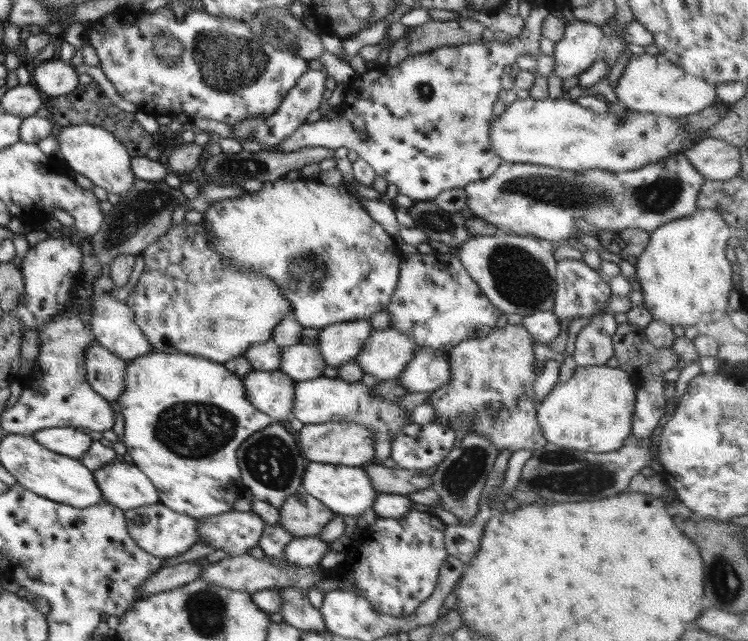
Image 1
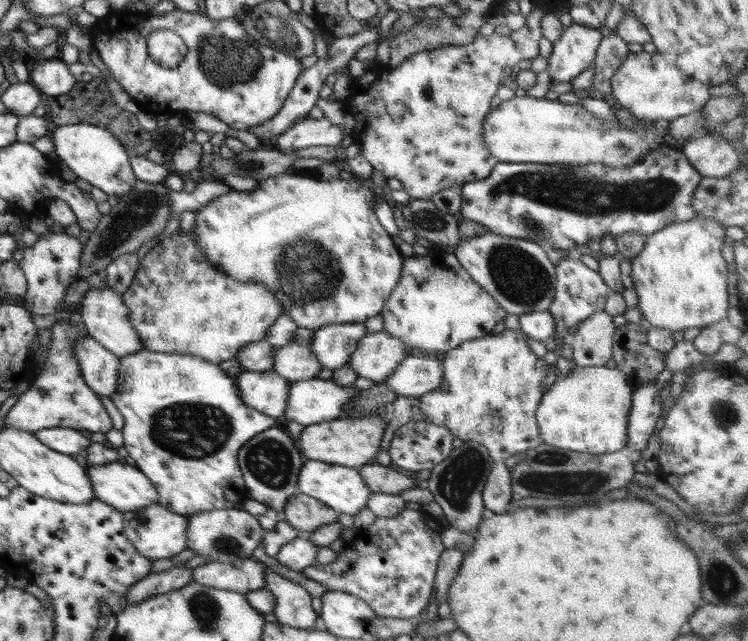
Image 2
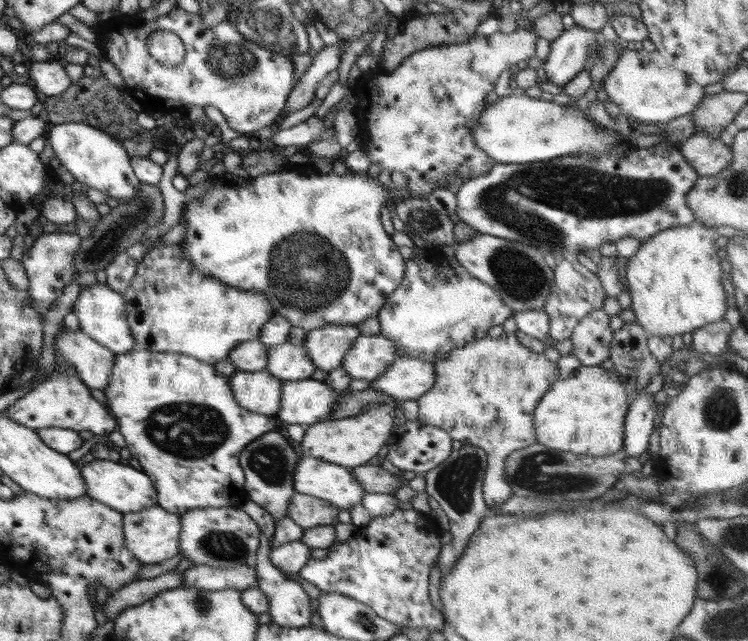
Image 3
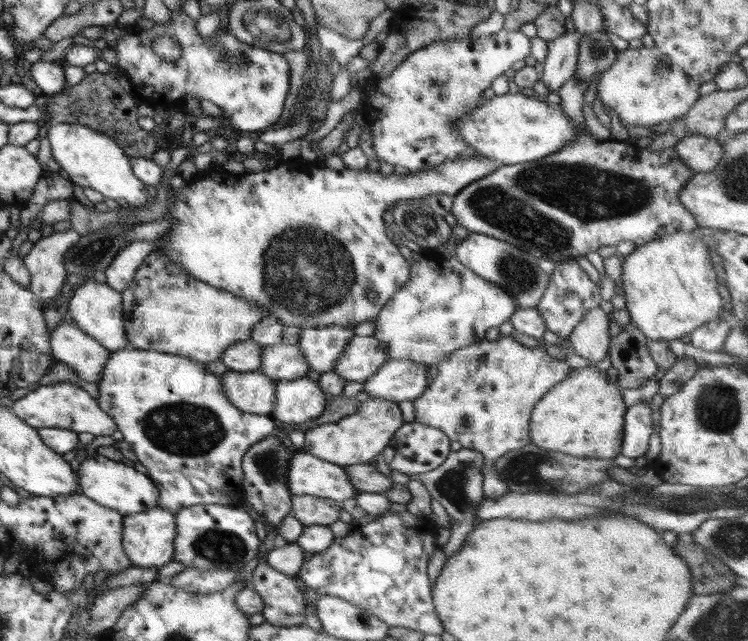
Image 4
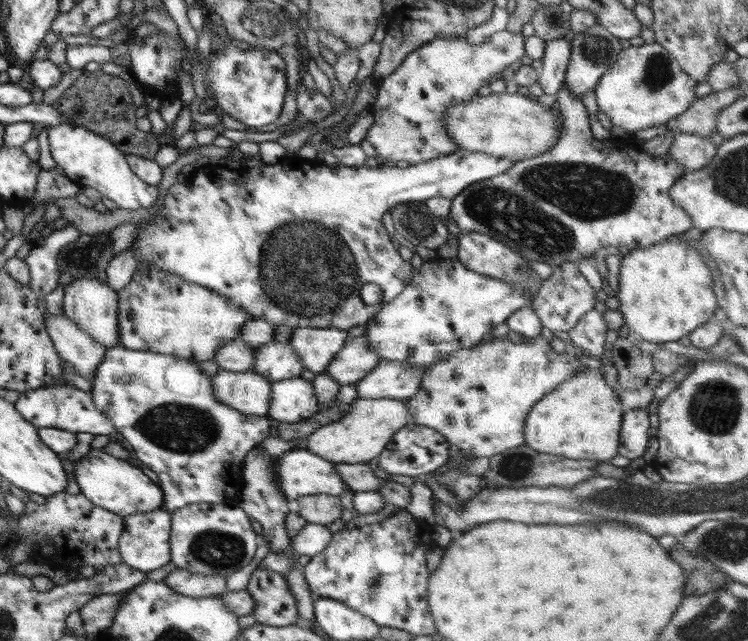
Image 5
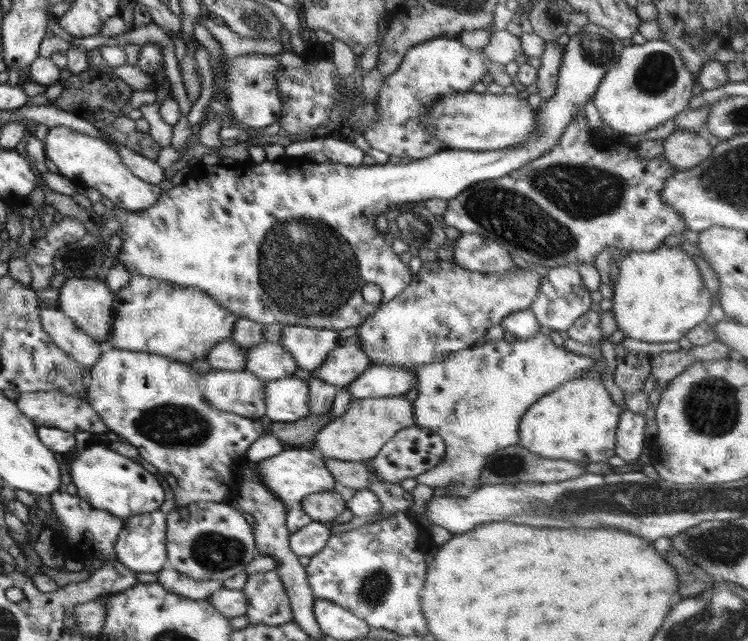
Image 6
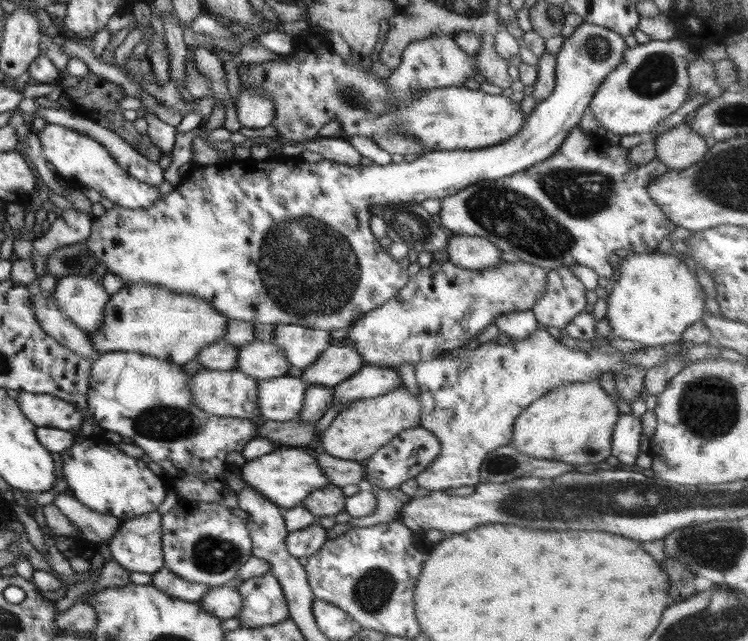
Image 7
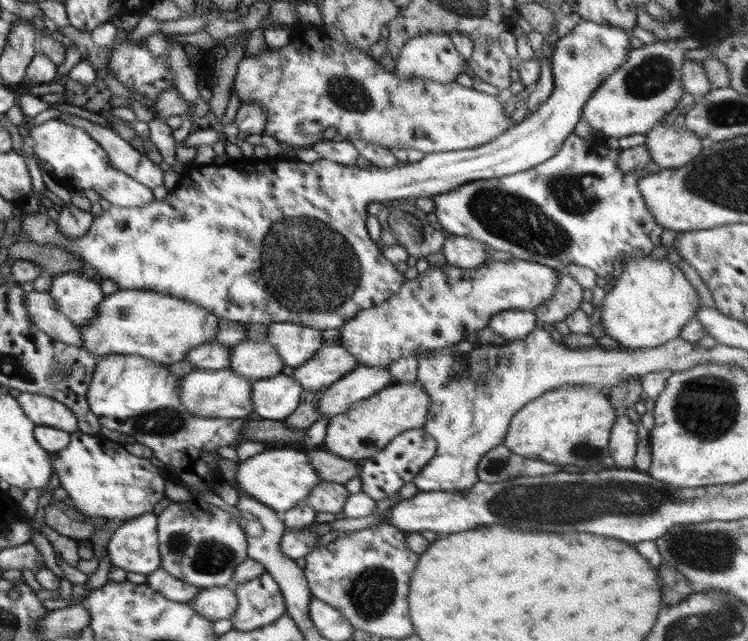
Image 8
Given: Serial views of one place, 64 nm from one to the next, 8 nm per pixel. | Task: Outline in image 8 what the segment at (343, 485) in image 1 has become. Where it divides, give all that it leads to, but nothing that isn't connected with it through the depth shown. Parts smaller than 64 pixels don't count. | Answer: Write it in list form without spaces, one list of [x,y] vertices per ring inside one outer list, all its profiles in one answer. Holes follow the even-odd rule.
[[[287,446],[280,449],[267,449],[252,458],[242,457],[235,475],[237,485],[244,493],[258,499],[275,511],[283,514],[301,502],[305,502],[310,490],[322,482],[316,469],[310,465],[307,449]]]

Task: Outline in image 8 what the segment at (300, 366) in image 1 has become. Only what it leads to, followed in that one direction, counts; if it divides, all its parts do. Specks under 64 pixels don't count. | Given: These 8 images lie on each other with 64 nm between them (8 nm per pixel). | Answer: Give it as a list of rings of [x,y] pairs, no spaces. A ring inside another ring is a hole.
[[[247,339],[230,347],[230,370],[251,380],[260,380],[282,373],[285,364],[268,341]]]

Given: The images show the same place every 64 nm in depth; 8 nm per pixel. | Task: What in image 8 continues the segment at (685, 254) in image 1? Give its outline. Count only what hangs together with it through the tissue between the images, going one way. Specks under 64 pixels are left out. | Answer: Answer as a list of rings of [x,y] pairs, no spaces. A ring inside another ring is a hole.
[[[650,256],[631,257],[624,260],[623,265],[620,278],[613,280],[613,287],[606,293],[602,302],[600,323],[604,327],[604,334],[614,338],[620,346],[626,346],[627,350],[654,348],[680,337],[682,327],[695,318],[696,312],[703,306],[698,292],[680,266],[670,260],[654,260]]]

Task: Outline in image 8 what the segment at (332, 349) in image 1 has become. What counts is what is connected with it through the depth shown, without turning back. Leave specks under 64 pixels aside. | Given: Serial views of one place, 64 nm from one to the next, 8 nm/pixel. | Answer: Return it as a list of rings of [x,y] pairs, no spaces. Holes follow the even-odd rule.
[[[290,322],[268,324],[266,341],[276,347],[284,364],[296,367],[308,362],[322,348],[322,331]]]

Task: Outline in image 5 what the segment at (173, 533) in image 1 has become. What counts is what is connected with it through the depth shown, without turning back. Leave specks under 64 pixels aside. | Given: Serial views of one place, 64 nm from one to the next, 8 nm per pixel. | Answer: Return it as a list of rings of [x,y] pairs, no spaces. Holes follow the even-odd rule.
[[[164,507],[123,517],[124,532],[120,535],[118,542],[118,551],[120,551],[122,562],[145,573],[169,564],[171,562],[170,518],[170,511],[167,511]]]

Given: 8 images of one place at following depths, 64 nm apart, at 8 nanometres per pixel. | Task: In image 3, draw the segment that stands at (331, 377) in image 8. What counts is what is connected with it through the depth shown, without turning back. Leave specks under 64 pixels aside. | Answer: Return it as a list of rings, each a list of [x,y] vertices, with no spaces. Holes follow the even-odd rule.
[[[382,333],[360,335],[352,344],[352,348],[346,352],[340,365],[352,379],[370,382],[382,376],[392,366],[392,362],[397,358],[396,354],[398,345]]]

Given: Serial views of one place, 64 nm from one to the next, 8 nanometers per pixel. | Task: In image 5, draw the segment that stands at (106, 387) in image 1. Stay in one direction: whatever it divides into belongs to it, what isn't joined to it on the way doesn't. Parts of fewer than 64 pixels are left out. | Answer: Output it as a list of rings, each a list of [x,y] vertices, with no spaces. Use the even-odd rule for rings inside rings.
[[[47,311],[44,328],[48,331],[58,356],[70,362],[80,376],[92,380],[108,348],[80,330],[78,325],[65,315],[55,315]]]

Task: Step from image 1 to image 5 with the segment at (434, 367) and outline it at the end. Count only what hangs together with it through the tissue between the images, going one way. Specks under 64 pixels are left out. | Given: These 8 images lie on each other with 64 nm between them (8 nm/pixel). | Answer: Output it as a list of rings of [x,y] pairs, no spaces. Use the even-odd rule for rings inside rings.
[[[381,361],[372,372],[355,383],[359,398],[391,399],[406,402],[422,388],[425,365]]]

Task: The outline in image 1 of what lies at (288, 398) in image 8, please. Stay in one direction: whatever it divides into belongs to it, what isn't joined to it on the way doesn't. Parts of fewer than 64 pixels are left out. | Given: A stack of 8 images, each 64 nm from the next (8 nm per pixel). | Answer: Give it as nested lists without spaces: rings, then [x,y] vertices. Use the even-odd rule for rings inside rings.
[[[318,377],[315,379],[296,381],[295,402],[292,408],[291,418],[298,418],[305,424],[318,424],[325,422],[354,422],[364,428],[368,428],[374,434],[374,453],[373,462],[391,456],[392,440],[396,434],[411,421],[411,412],[406,411],[398,405],[399,400],[385,400],[377,398],[373,394],[372,388],[364,385],[362,381],[349,383],[338,377]]]

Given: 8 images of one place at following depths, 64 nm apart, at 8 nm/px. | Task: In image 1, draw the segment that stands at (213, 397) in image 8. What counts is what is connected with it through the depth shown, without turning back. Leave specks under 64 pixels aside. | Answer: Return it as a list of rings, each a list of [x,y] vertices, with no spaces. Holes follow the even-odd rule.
[[[280,370],[252,371],[242,378],[247,398],[254,407],[268,414],[274,422],[291,418],[296,381]]]

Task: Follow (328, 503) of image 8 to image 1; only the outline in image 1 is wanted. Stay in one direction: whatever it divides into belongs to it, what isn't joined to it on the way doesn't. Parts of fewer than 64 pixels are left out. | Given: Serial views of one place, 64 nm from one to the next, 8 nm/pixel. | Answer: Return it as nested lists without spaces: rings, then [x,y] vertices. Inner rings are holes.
[[[301,490],[289,496],[279,508],[280,521],[294,538],[316,537],[336,517],[321,500]]]

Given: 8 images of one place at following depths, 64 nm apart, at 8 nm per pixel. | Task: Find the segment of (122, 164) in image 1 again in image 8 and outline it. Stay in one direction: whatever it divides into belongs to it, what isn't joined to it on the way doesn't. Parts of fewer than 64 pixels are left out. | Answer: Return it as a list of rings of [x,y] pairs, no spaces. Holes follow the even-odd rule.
[[[52,119],[44,124],[32,124],[30,136],[34,141],[34,151],[38,159],[50,164],[58,184],[66,189],[92,189],[102,199],[119,207],[143,207],[155,201],[153,190],[133,180],[128,174],[111,166],[104,148],[87,133],[70,124]]]

